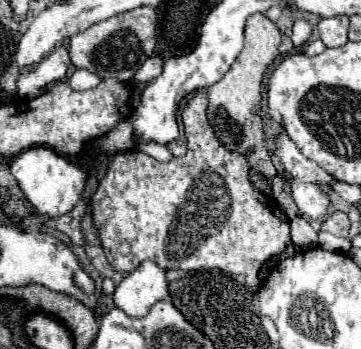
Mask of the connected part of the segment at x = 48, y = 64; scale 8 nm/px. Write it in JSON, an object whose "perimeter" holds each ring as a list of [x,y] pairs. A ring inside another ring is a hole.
{"perimeter":[[[55,48],[49,56],[45,56],[37,66],[33,66],[27,76],[25,72],[19,76],[17,86],[19,86],[19,96],[21,98],[35,98],[41,94],[41,88],[45,88],[51,82],[59,82],[65,78],[69,68],[69,52],[67,48]]]}

